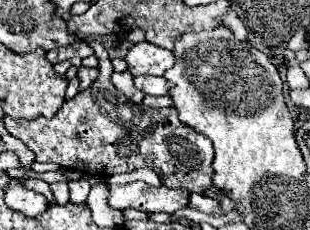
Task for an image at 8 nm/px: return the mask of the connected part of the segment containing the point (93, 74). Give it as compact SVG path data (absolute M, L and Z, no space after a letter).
M83 66L78 69L77 76L80 79L79 91L82 91L90 87L93 81L97 78L99 70L98 68L86 68Z

